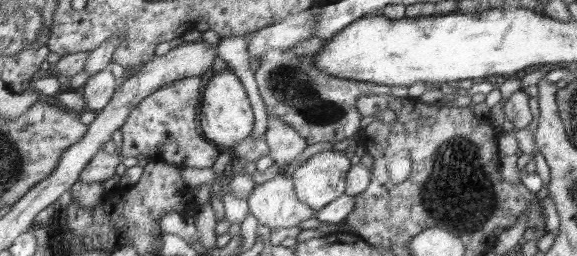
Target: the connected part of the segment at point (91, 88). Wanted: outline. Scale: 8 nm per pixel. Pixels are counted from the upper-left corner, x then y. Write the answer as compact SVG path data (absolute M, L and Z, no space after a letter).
M105 69L88 78L86 84L79 91L83 96L86 107L97 113L110 103L113 93L117 89L117 78Z

